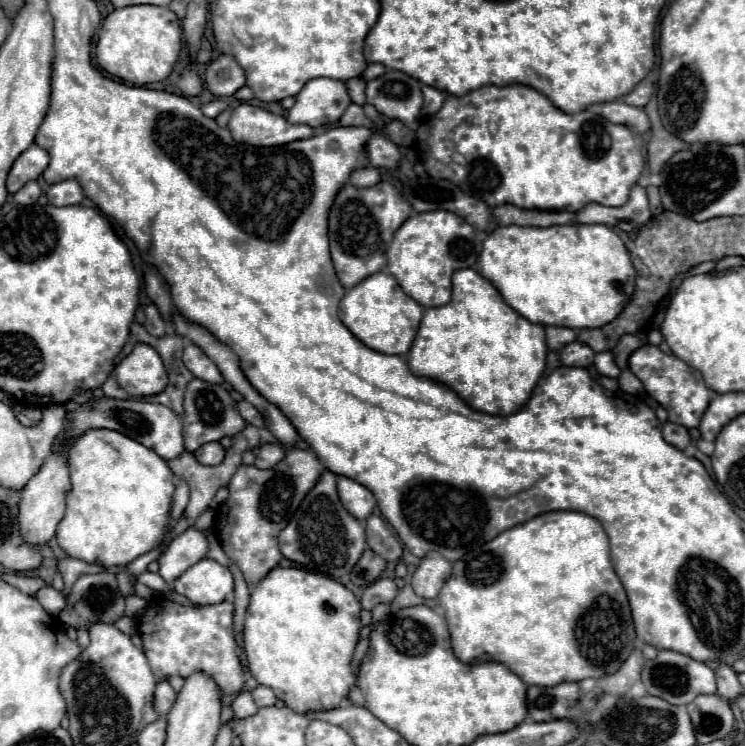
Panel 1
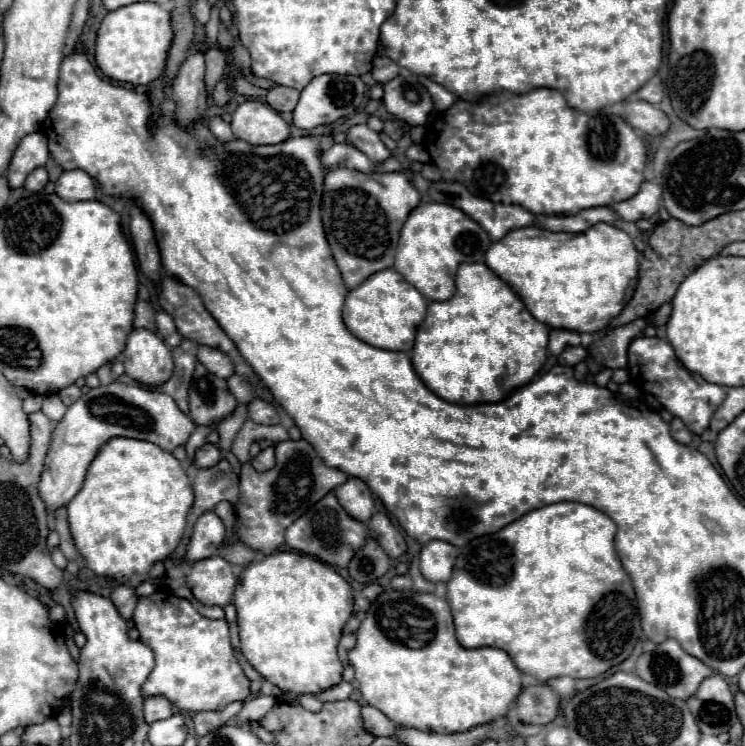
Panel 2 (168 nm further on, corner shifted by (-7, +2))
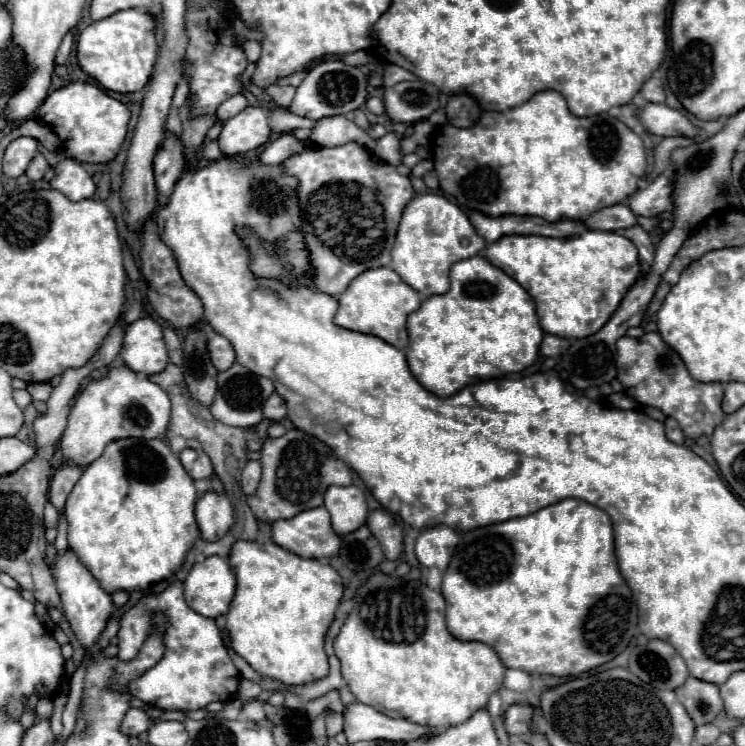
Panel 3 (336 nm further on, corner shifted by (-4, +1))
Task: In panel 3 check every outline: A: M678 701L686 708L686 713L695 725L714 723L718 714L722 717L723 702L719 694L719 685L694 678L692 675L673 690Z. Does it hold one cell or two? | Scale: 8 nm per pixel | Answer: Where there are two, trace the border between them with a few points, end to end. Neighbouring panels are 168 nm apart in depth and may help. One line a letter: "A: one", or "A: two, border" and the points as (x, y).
A: one

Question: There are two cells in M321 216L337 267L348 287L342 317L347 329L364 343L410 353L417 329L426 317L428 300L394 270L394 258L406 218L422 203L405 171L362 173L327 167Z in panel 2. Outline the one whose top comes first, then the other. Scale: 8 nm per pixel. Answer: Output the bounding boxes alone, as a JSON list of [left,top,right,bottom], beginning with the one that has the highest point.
[[321,167,422,290],[342,268,428,353]]

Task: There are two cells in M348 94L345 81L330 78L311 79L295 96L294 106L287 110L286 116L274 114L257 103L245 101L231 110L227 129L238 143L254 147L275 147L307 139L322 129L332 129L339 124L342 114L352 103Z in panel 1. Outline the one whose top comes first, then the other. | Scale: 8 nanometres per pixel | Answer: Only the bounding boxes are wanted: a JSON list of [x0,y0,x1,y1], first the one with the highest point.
[[285,78,352,131],[227,102,318,147]]

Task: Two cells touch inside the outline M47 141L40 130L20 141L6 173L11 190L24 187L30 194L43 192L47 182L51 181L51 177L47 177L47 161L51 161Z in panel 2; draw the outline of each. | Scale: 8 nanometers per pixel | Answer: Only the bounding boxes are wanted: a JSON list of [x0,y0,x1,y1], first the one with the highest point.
[[6,130,50,190],[24,167,51,194]]

